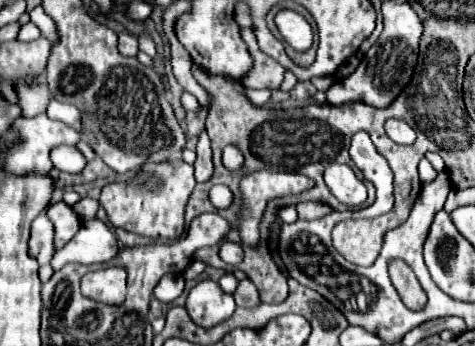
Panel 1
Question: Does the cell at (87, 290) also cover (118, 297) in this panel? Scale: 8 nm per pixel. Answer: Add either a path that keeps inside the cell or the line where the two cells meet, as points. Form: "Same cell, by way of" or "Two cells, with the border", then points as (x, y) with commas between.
Same cell, by way of (107, 287)

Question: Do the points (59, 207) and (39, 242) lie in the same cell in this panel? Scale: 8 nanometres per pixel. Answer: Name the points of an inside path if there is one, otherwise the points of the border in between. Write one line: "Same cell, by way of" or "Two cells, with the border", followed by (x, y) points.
Two cells, with the border (45, 211), (46, 216), (50, 219), (51, 225), (53, 225), (54, 227), (53, 245), (55, 251)

